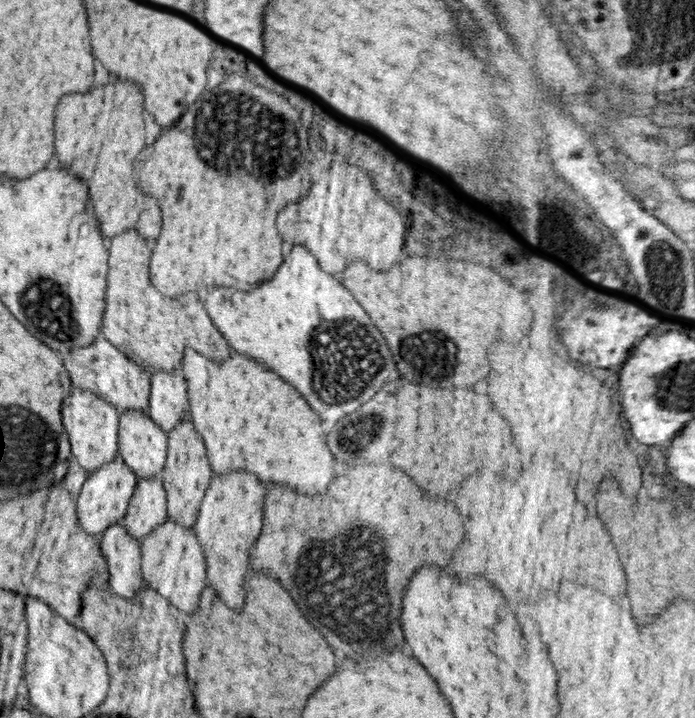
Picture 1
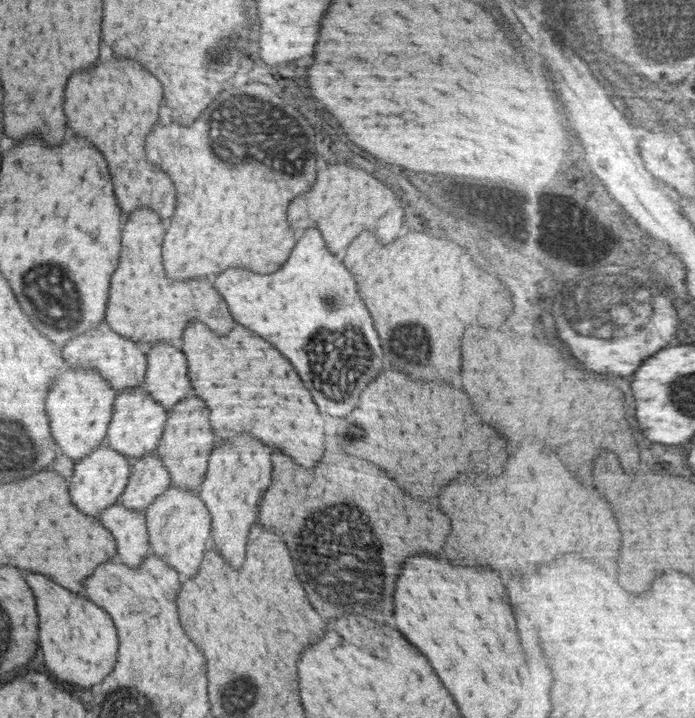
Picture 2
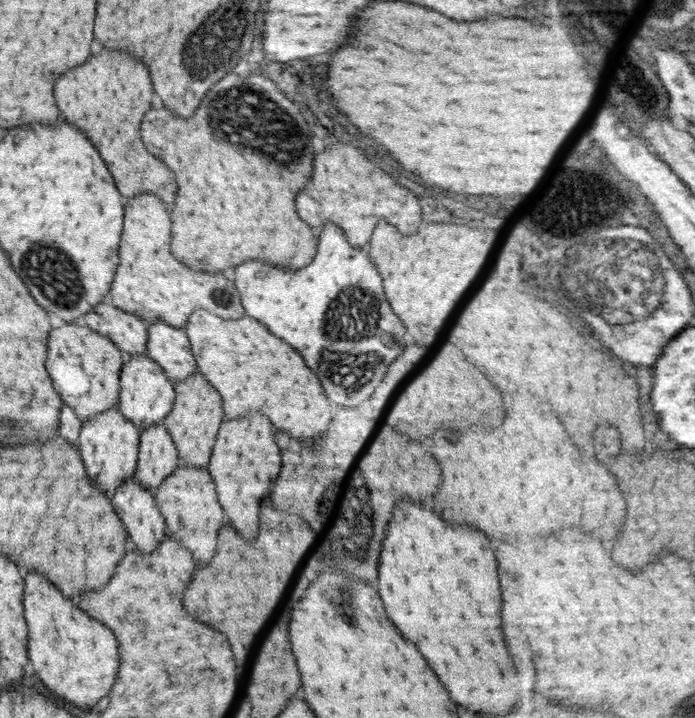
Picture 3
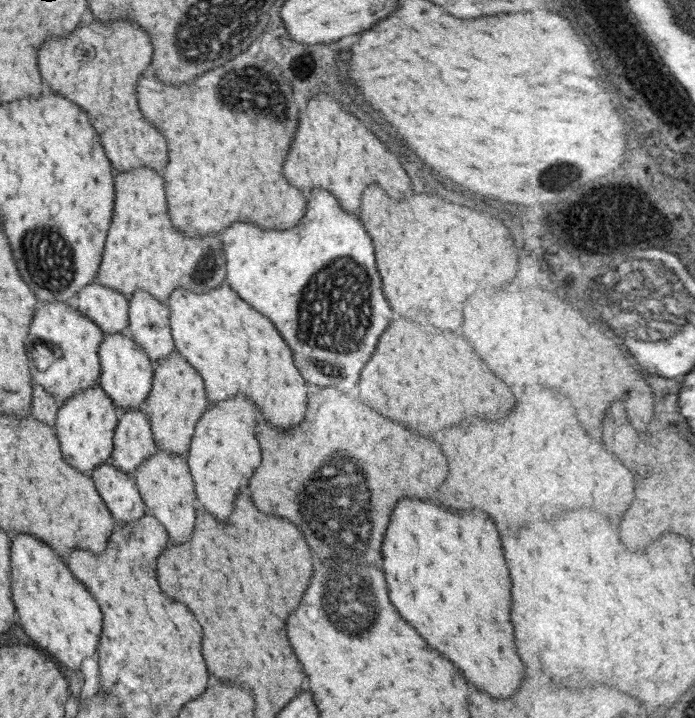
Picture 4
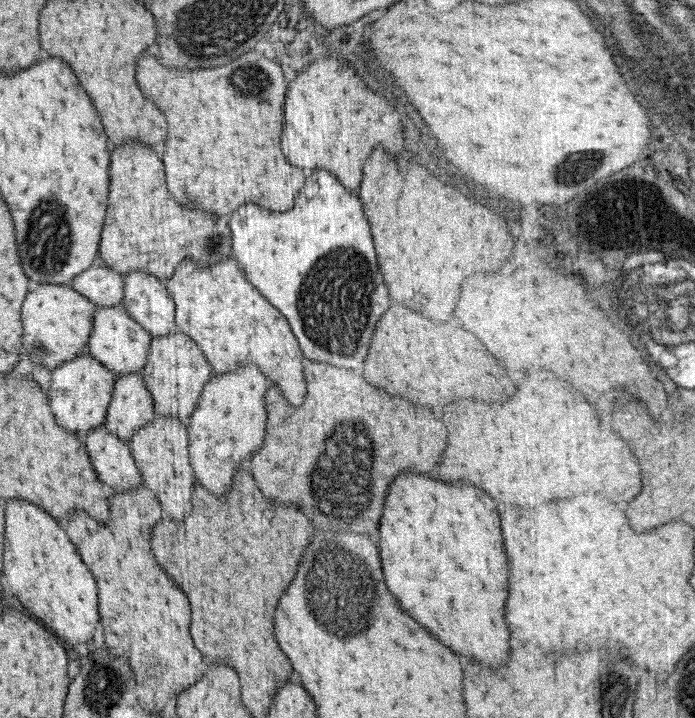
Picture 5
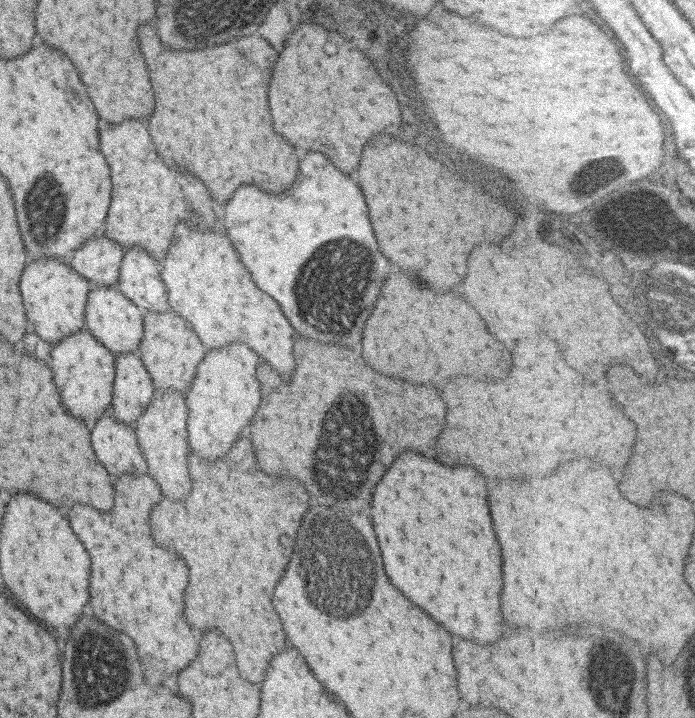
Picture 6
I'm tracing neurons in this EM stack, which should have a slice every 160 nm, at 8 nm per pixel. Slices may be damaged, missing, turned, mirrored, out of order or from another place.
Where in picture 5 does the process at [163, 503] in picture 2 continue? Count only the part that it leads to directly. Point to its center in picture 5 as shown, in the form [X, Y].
[158, 451]

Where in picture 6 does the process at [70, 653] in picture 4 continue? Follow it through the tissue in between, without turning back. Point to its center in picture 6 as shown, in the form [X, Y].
[45, 569]

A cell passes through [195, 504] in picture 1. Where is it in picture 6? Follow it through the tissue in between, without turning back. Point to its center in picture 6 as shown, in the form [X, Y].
[170, 351]

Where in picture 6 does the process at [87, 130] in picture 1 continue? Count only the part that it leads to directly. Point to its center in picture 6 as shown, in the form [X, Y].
[95, 24]

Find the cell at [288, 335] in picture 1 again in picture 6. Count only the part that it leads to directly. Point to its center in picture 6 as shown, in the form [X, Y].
[311, 249]

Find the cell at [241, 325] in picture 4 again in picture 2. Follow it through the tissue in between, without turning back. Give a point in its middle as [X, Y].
[253, 389]

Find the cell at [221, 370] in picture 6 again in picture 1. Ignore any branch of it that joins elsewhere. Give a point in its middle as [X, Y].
[230, 518]

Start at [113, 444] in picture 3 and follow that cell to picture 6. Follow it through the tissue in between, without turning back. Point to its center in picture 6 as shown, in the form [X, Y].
[84, 371]

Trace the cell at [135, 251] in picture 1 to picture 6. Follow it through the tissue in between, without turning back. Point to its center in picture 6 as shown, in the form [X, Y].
[146, 201]

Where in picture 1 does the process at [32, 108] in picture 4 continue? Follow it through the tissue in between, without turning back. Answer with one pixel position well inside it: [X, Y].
[35, 236]

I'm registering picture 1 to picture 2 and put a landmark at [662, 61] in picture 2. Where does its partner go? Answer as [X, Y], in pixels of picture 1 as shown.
[671, 61]

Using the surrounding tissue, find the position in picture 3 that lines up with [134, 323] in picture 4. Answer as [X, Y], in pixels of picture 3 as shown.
[146, 323]

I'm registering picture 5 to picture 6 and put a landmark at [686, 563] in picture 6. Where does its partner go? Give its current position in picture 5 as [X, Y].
[688, 563]

